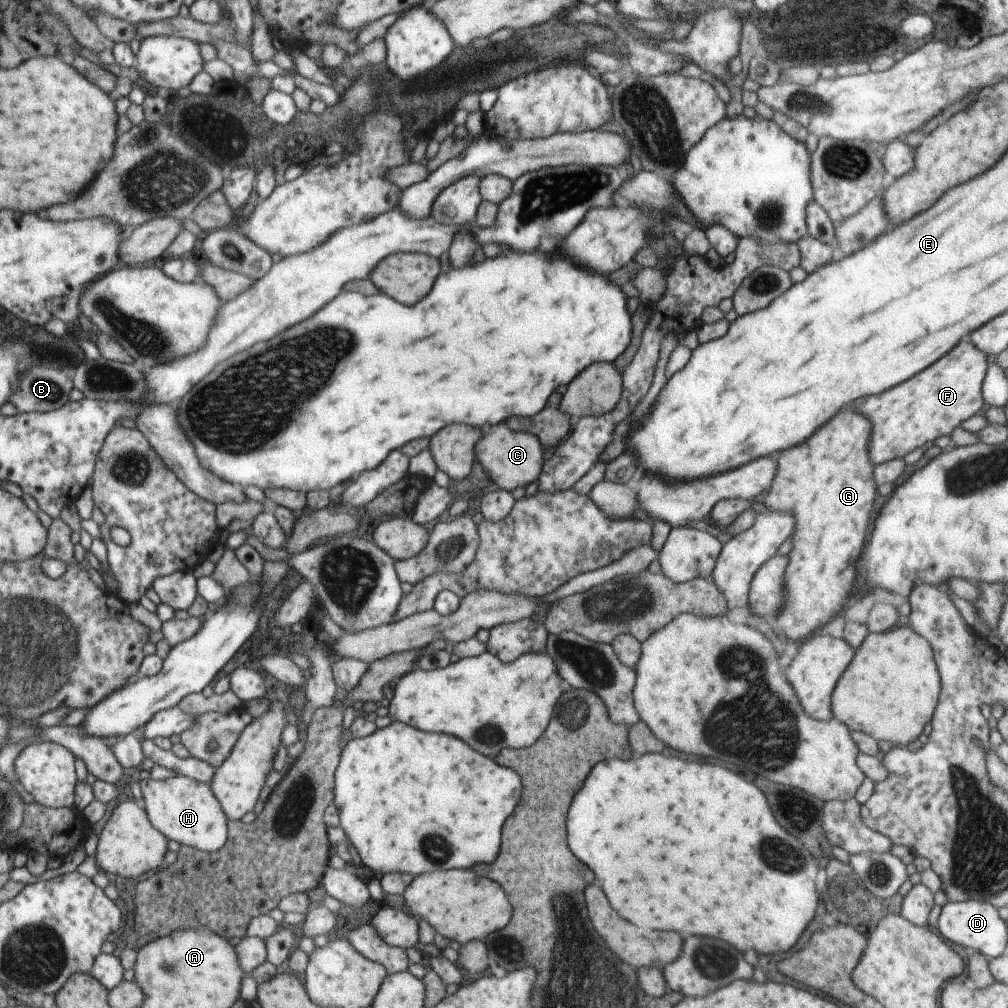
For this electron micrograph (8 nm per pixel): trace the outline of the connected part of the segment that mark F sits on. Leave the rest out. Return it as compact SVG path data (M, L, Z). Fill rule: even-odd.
M964 338L944 358L900 386L878 396L856 400L856 410L868 416L873 426L869 455L875 466L903 458L919 446L950 435L967 418L974 416L985 403L982 383L991 359L971 340Z

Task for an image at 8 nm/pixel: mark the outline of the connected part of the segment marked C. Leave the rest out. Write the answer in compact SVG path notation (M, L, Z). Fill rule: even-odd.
M504 424L491 426L489 434L483 436L475 446L475 458L479 460L490 480L508 492L522 486L527 487L539 480L546 454L547 450L535 434L513 431Z

